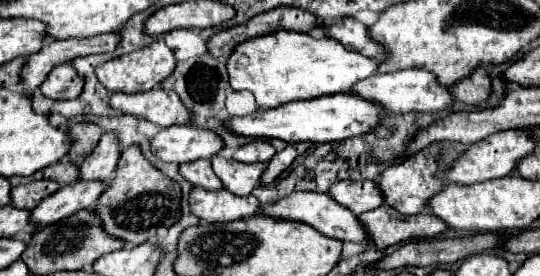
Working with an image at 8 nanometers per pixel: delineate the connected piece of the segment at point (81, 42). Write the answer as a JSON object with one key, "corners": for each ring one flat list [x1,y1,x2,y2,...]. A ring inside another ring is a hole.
{"corners":[[96,35,92,39,64,39,64,41,46,41,44,47,30,55,20,71,22,87,26,95,32,95,36,87,42,85,46,75,58,65,58,63,70,63,74,57,90,55,90,53,106,53,116,49,118,35]]}

